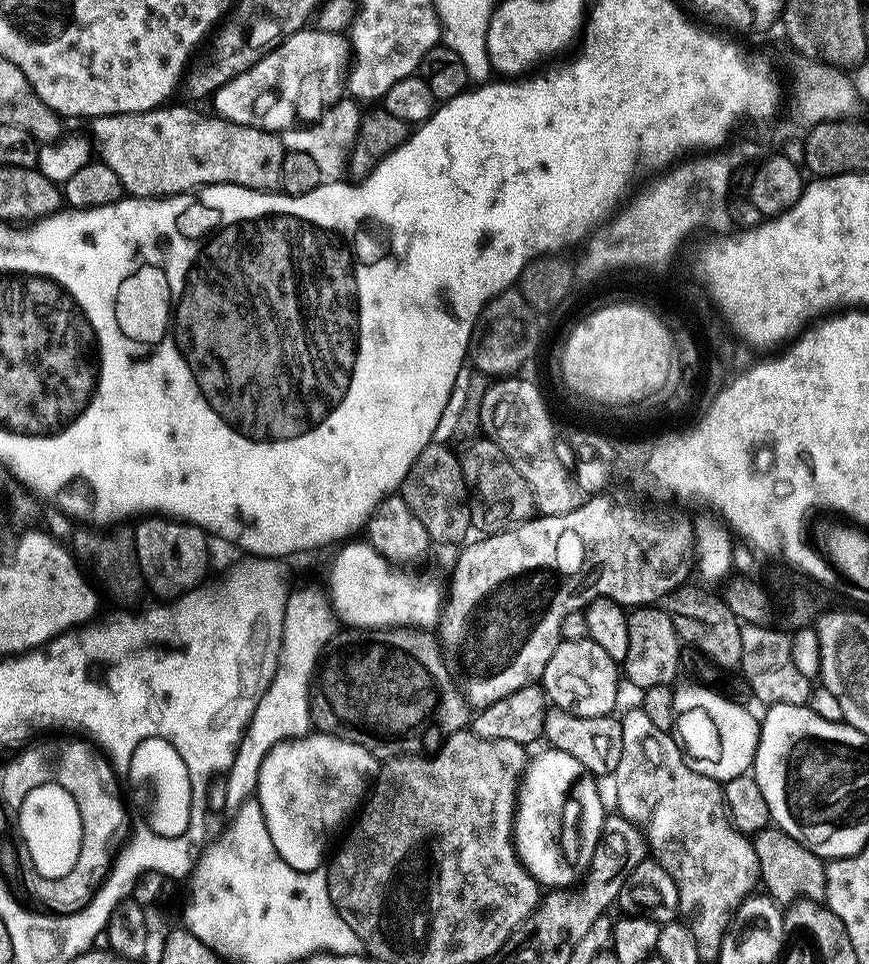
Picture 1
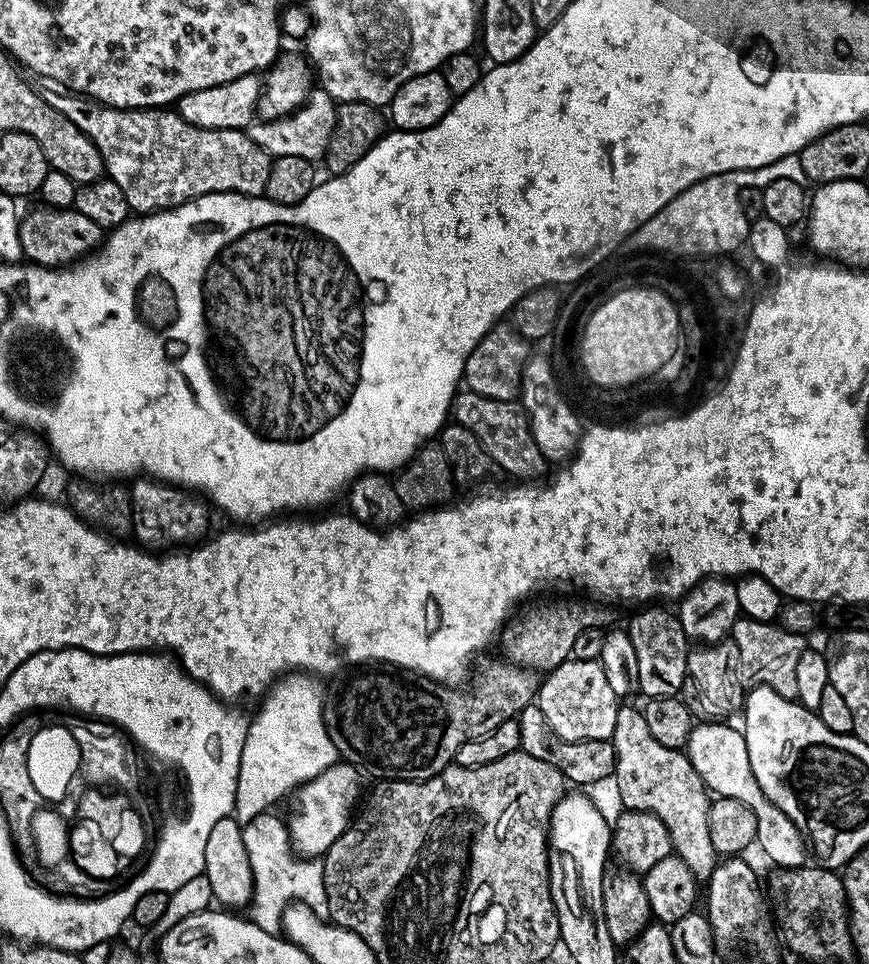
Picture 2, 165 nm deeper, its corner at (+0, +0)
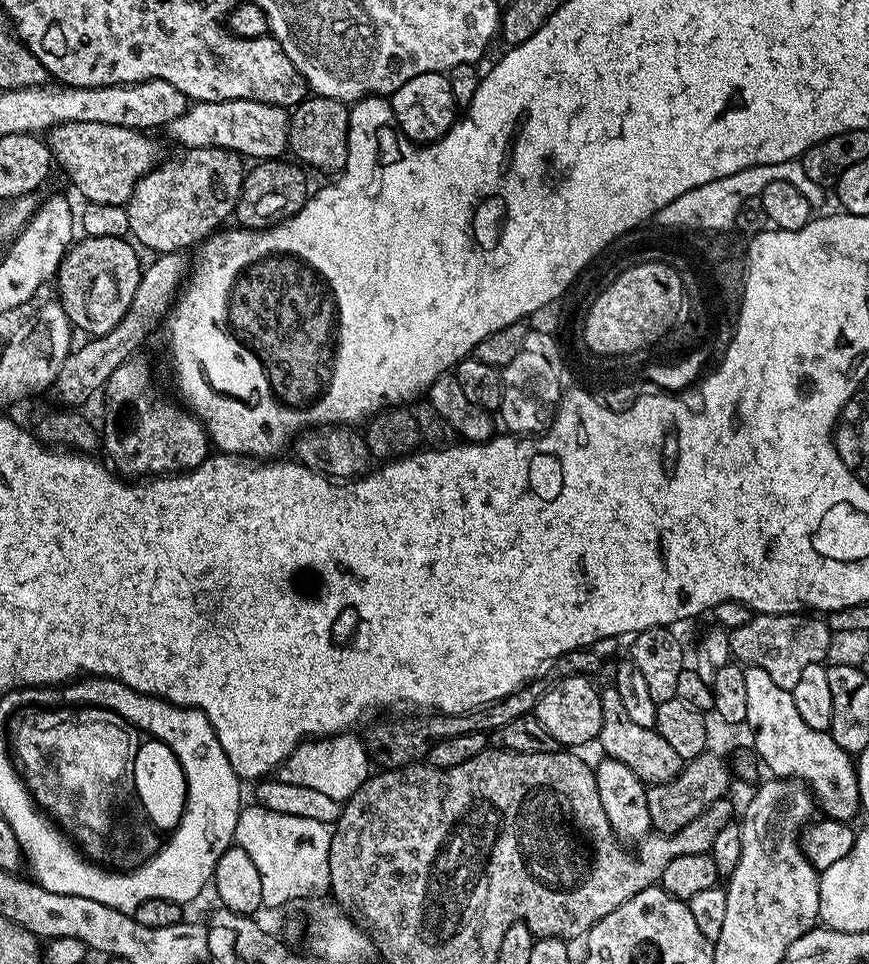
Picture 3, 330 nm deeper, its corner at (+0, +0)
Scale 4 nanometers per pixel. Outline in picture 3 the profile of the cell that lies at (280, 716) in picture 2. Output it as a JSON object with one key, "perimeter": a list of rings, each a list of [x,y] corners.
{"perimeter":[[[333,734],[327,738],[305,739],[280,765],[278,778],[295,786],[308,786],[327,797],[345,802],[370,779],[368,760],[370,752],[356,734]]]}

